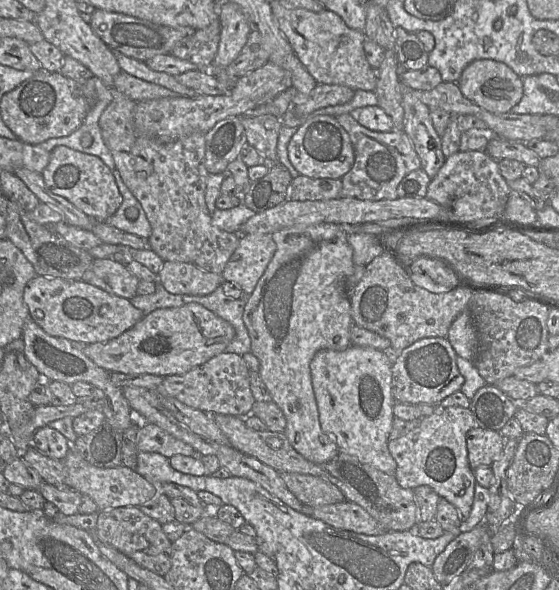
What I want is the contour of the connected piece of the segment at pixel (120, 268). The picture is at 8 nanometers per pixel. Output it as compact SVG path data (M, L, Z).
M96 258L82 281L110 294L130 300L137 295L140 280L123 263L112 258Z

